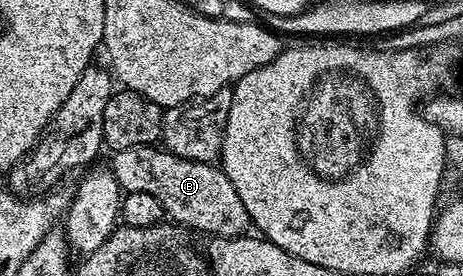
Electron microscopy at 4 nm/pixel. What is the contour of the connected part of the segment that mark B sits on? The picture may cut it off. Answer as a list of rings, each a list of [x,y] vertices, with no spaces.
[[[155,144],[116,150],[113,158],[115,159],[109,162],[109,168],[119,181],[120,191],[149,192],[149,196],[157,196],[164,215],[172,223],[188,231],[200,230],[201,233],[207,234],[206,236],[216,238],[237,238],[248,233],[249,219],[245,212],[245,204],[241,204],[241,196],[237,196],[229,176],[225,176],[225,172],[218,165],[210,162],[190,162]]]

